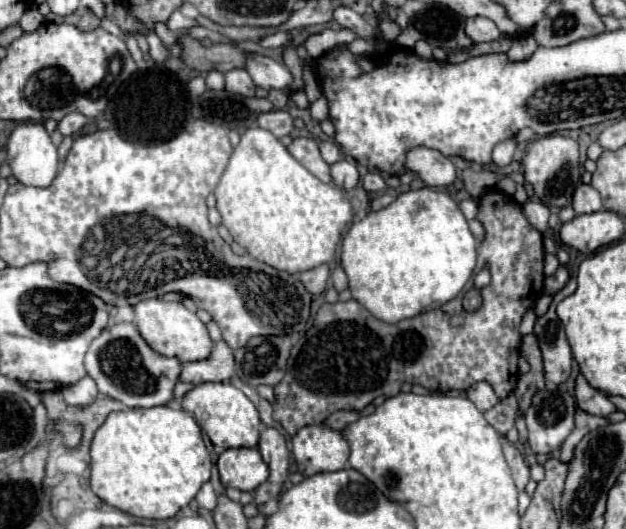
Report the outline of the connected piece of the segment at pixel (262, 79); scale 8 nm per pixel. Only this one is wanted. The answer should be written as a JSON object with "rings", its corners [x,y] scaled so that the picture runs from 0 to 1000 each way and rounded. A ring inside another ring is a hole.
{"rings":[[[399,100],[396,119],[393,119],[393,134],[406,149],[409,164],[419,164],[425,172],[441,168],[441,172],[450,172],[460,180],[466,176],[466,138],[457,130],[457,123],[441,119],[431,108]]]}

